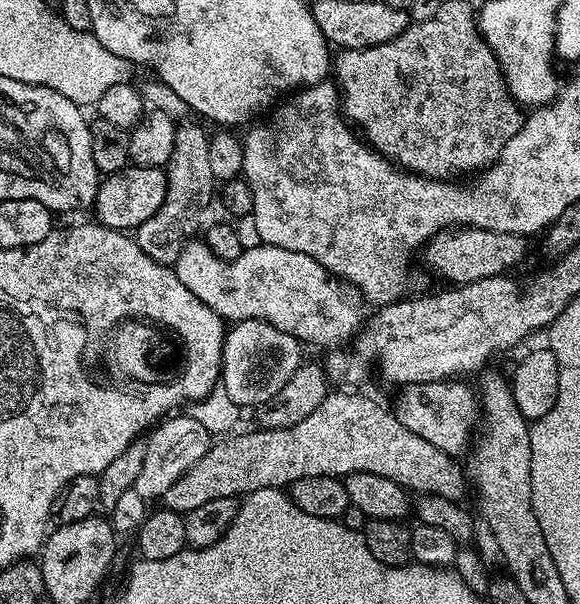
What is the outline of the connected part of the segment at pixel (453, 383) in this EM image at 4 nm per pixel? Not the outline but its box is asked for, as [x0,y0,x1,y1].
[395,380,479,454]

